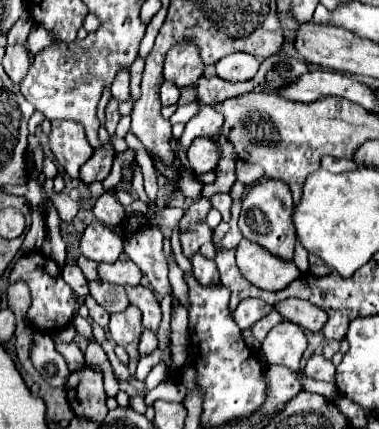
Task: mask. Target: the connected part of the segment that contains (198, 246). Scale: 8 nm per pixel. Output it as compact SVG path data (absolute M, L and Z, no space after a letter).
M200 198L196 200L180 220L180 242L184 254L190 258L194 252L202 252L206 258L214 258L214 244L212 244L212 230L202 222L210 210L210 200Z

